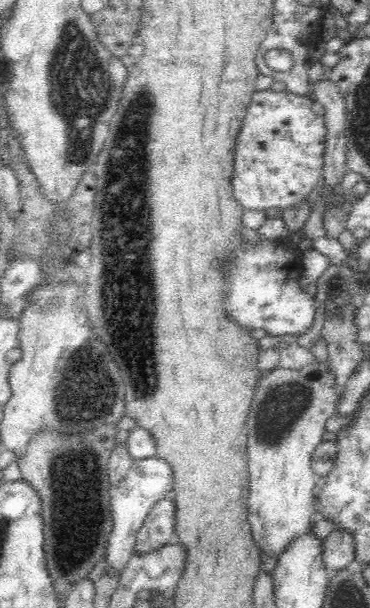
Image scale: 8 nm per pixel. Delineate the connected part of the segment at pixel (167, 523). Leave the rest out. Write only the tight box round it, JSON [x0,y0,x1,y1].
[136,495,176,552]

